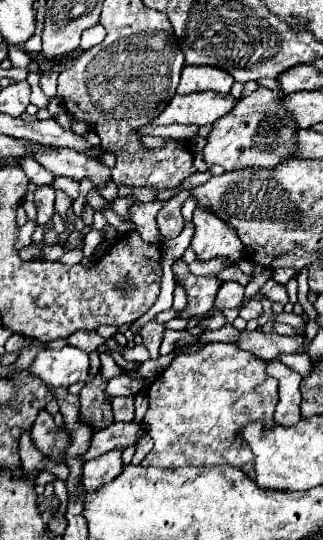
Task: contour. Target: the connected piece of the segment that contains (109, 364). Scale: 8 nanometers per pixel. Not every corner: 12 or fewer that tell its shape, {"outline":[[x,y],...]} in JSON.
{"outline":[[105,352],[99,355],[103,379],[124,375],[124,370]]}

